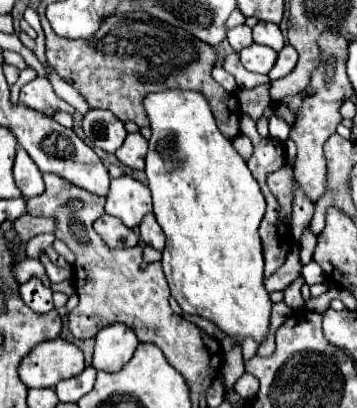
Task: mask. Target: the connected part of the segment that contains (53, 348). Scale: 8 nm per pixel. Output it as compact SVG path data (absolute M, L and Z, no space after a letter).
M63 338L41 342L19 364L19 376L27 388L55 388L59 380L83 372L83 352Z

